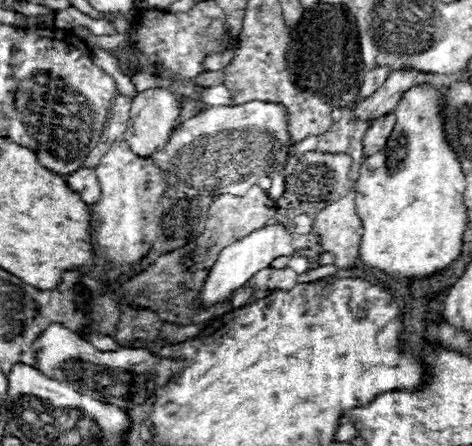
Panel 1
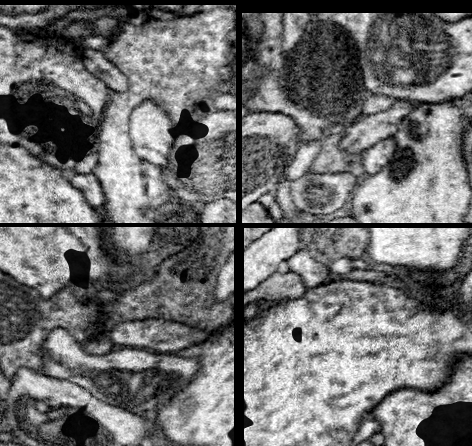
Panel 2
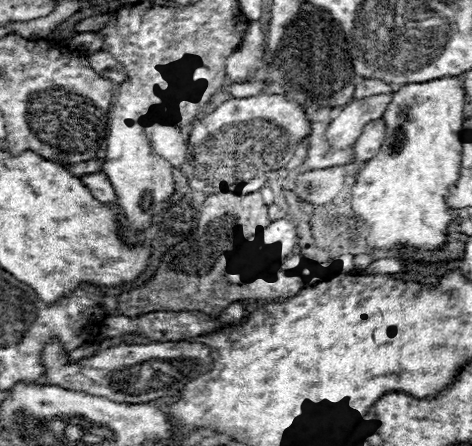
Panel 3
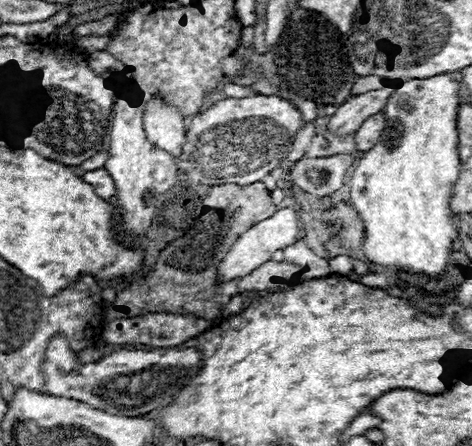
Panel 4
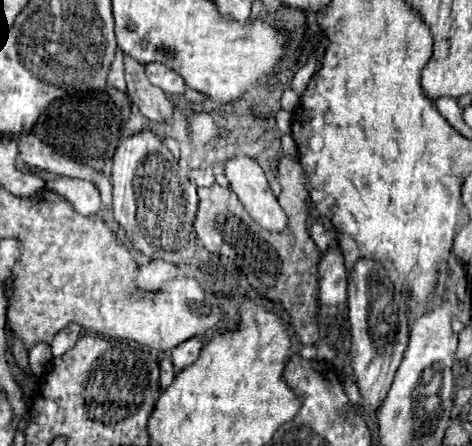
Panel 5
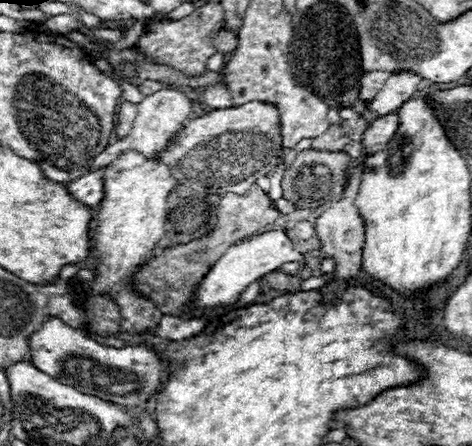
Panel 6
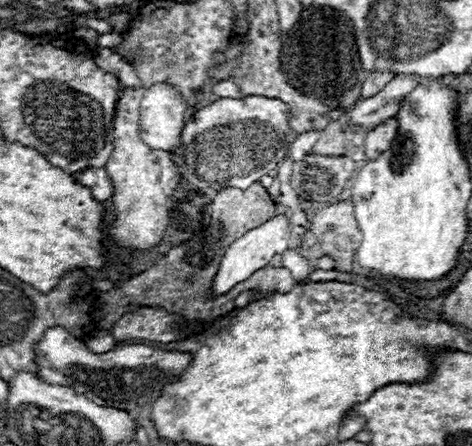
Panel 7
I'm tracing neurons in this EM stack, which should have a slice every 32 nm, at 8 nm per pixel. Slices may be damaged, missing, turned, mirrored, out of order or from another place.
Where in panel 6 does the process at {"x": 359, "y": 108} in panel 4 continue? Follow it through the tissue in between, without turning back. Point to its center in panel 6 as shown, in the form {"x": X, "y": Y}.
{"x": 400, "y": 87}

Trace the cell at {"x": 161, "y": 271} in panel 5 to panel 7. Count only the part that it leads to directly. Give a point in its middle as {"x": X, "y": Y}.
{"x": 162, "y": 111}

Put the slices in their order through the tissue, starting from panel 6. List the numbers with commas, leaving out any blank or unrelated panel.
6, 1, 7, 2, 4, 3, 5

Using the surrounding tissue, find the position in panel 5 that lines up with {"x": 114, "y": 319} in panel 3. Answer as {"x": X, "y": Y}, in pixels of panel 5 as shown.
{"x": 319, "y": 351}

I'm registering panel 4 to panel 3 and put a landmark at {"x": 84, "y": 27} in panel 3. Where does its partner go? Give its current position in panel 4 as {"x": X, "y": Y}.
{"x": 82, "y": 30}

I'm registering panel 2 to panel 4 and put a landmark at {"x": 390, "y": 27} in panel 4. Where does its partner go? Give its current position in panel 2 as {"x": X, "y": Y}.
{"x": 399, "y": 45}

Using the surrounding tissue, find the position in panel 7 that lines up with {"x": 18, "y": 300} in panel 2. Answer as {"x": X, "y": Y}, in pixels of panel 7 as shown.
{"x": 16, "y": 297}

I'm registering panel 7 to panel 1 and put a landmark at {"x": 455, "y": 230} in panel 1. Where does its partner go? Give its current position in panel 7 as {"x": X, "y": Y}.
{"x": 457, "y": 240}

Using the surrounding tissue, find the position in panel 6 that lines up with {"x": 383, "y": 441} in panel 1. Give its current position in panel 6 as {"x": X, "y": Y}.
{"x": 386, "y": 439}

